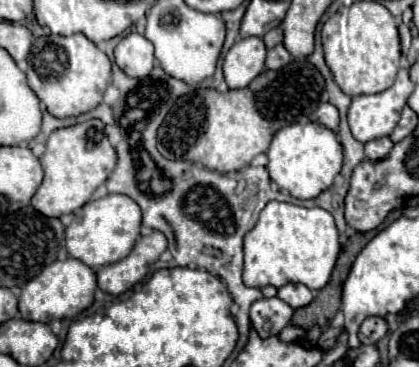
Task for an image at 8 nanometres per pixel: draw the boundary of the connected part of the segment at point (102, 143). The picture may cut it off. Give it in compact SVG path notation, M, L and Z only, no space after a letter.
M90 119L74 127L52 131L40 163L44 169L44 181L32 197L32 207L46 217L62 217L74 213L92 199L94 191L108 179L116 165L116 151L104 133L104 123Z

